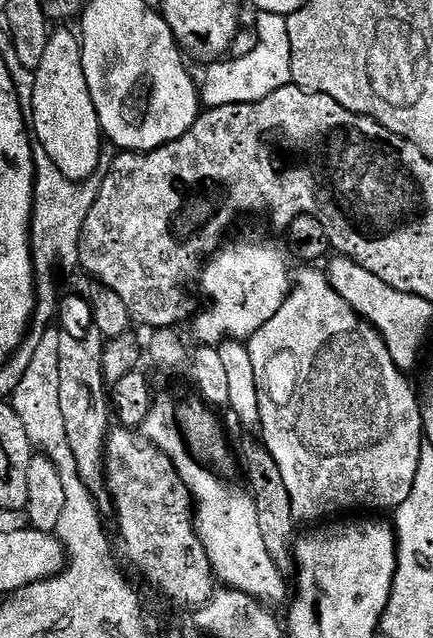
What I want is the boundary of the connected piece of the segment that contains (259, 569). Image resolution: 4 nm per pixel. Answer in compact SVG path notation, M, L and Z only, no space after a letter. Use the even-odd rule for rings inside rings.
M149 415L138 428L145 439L153 442L174 463L179 472L179 478L193 500L193 522L199 542L206 550L213 574L229 589L234 589L250 595L267 606L275 606L287 601L286 578L278 572L274 560L267 551L266 544L259 532L257 508L251 493L243 487L234 488L216 479L216 473L211 467L202 466L192 452L179 427L173 423L164 424L156 429L156 416Z

